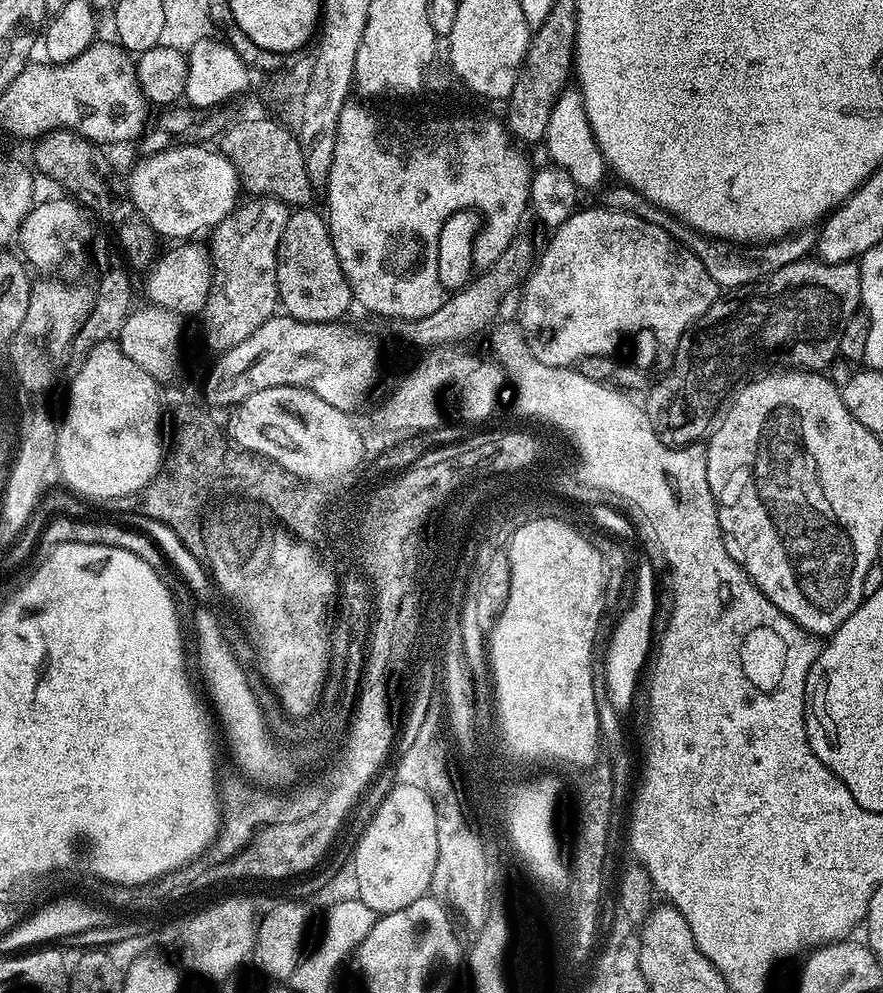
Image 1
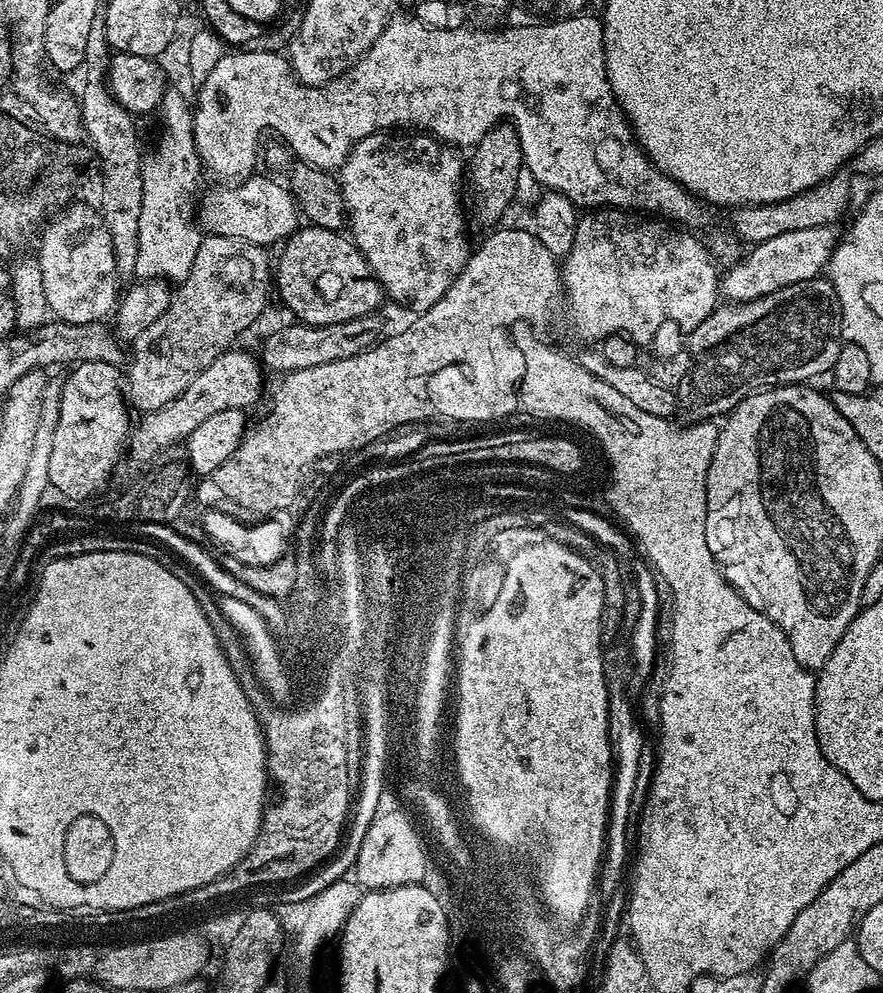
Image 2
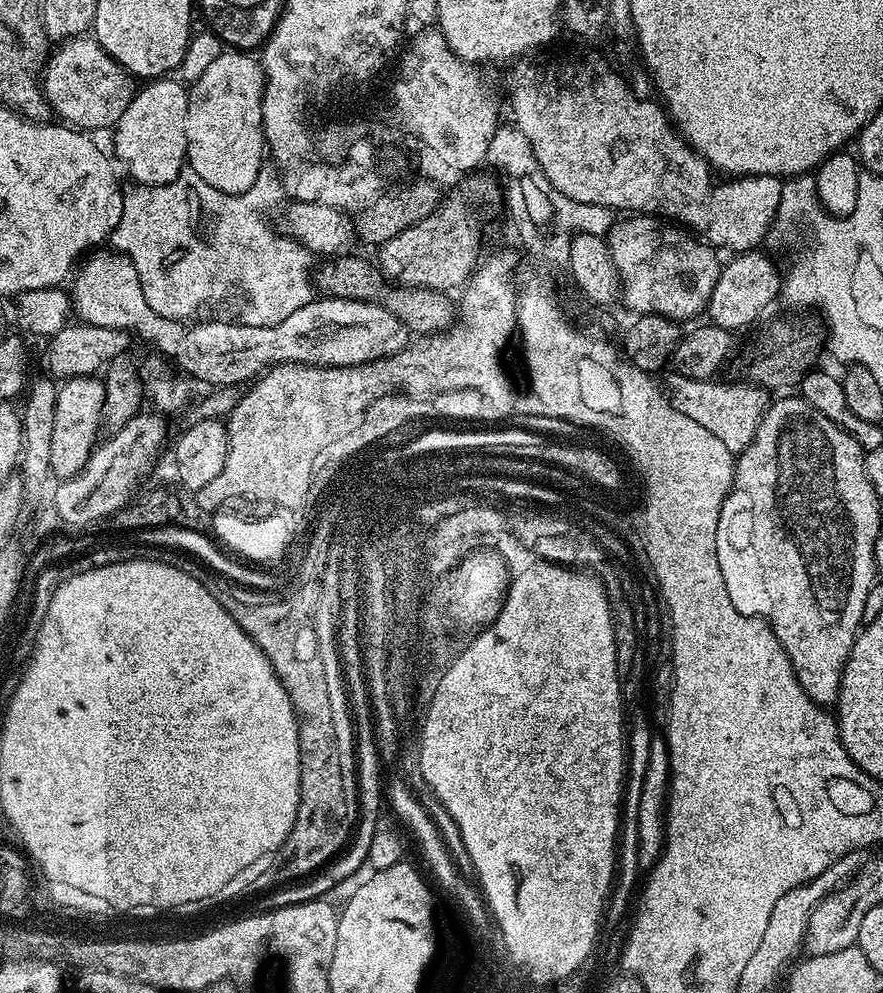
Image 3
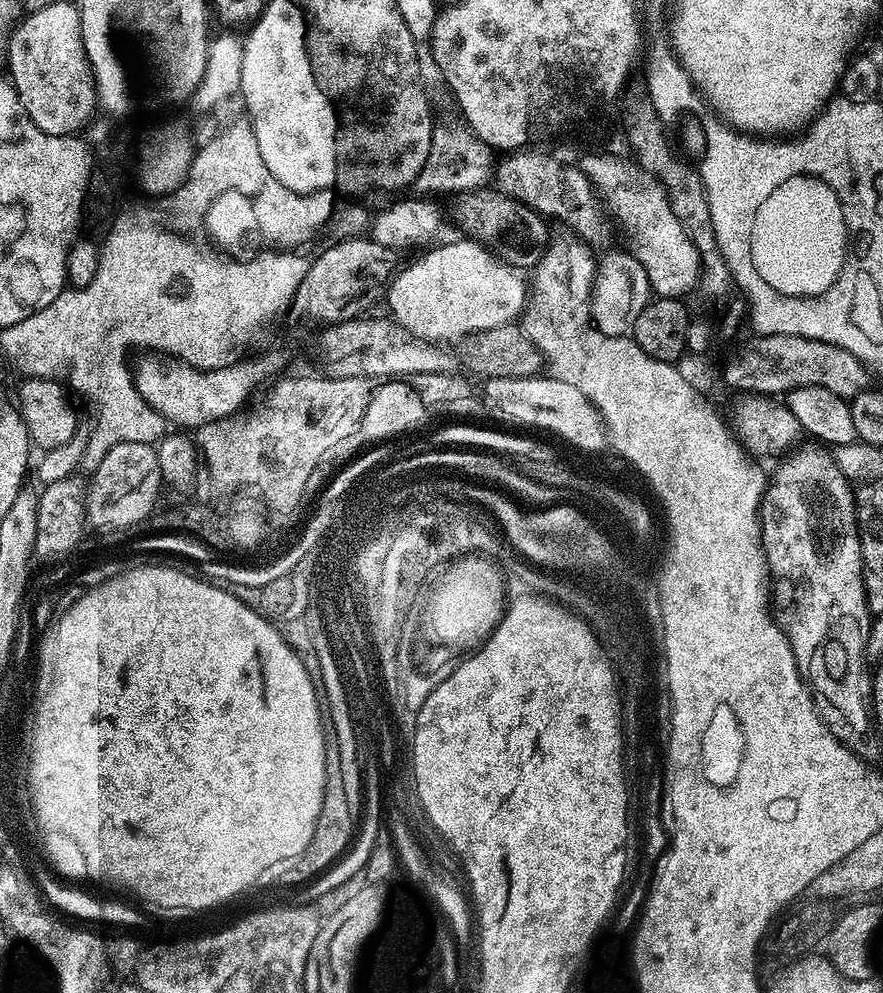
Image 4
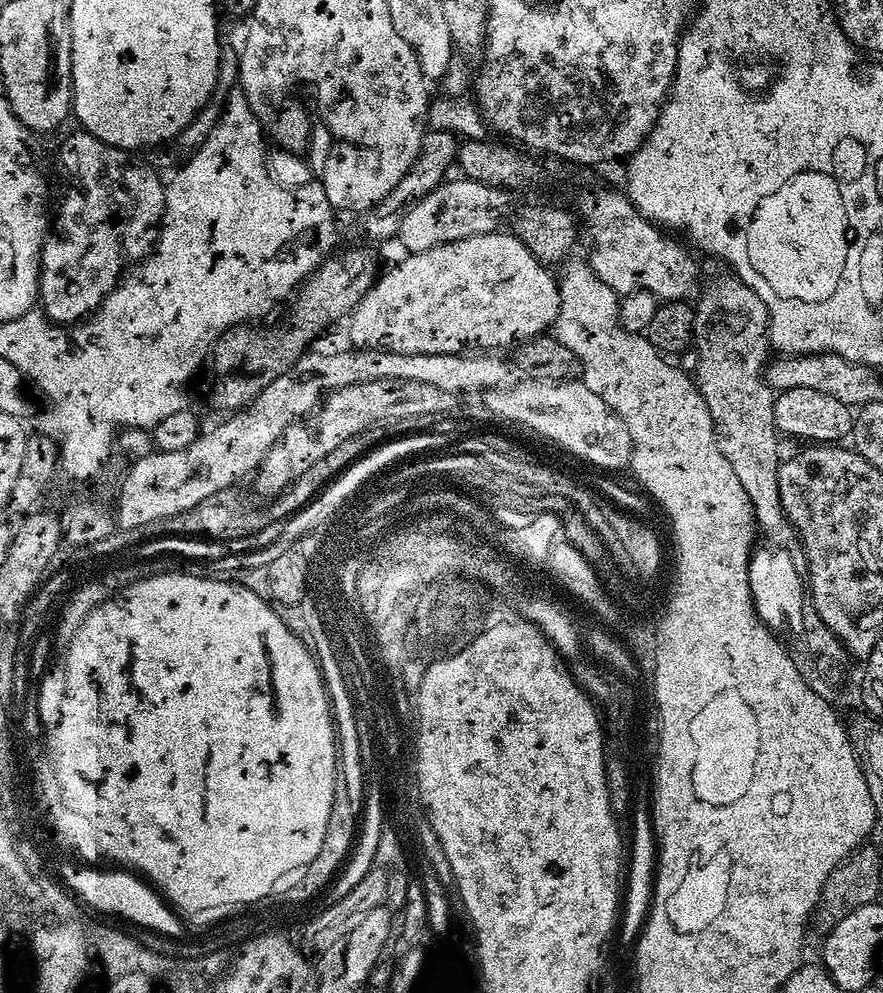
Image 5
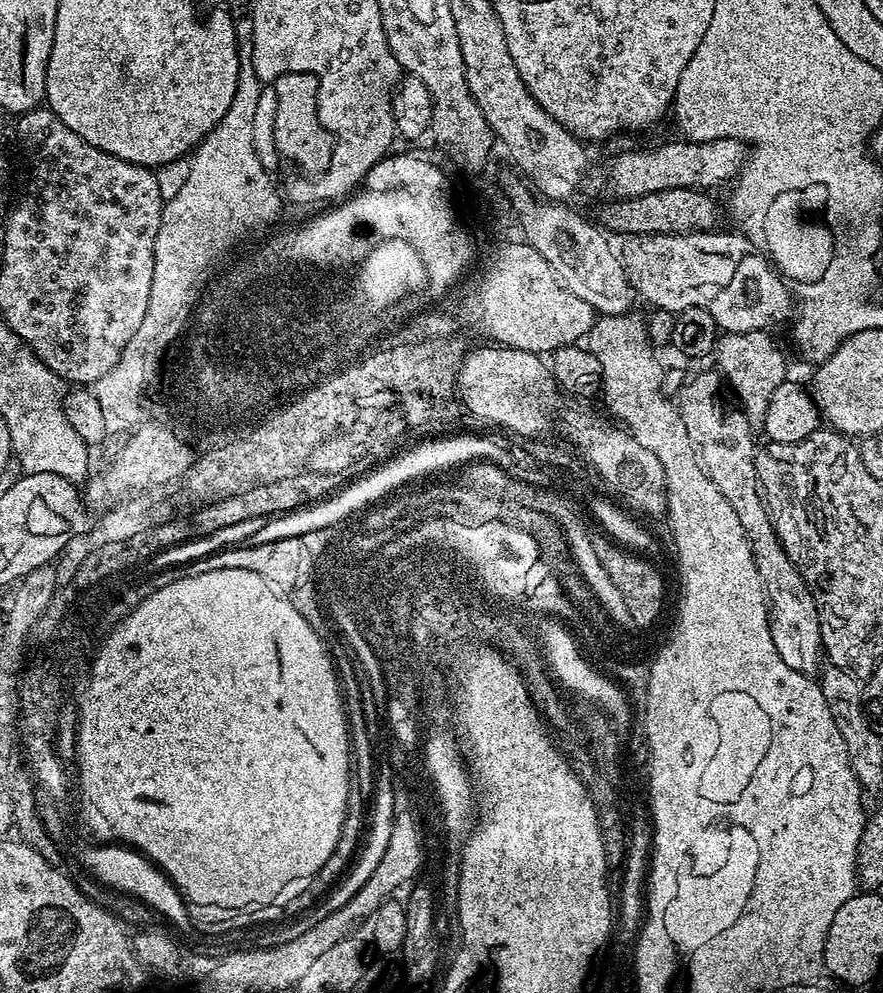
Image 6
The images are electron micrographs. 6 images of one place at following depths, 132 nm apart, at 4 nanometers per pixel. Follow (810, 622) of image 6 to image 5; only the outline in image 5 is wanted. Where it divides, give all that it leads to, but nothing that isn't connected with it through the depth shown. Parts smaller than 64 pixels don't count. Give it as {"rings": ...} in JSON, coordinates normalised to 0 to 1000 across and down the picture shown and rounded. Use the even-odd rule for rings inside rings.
{"rings":[[[882,550],[857,551],[847,564],[847,589],[858,622],[875,637],[900,638],[908,634],[908,600],[913,584],[896,555]]]}

